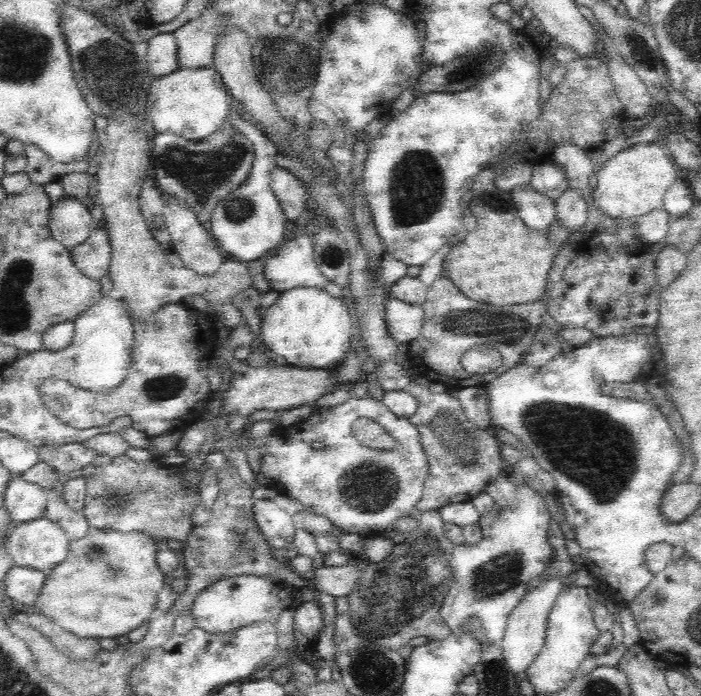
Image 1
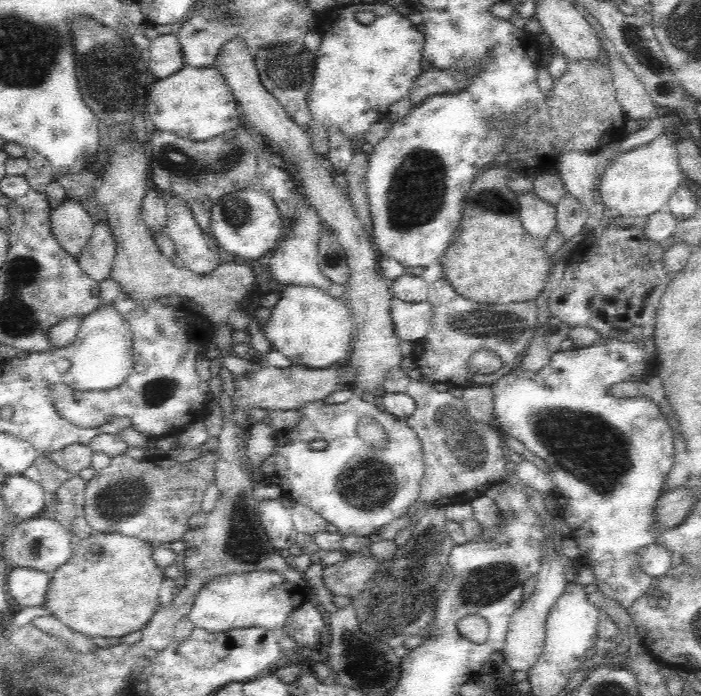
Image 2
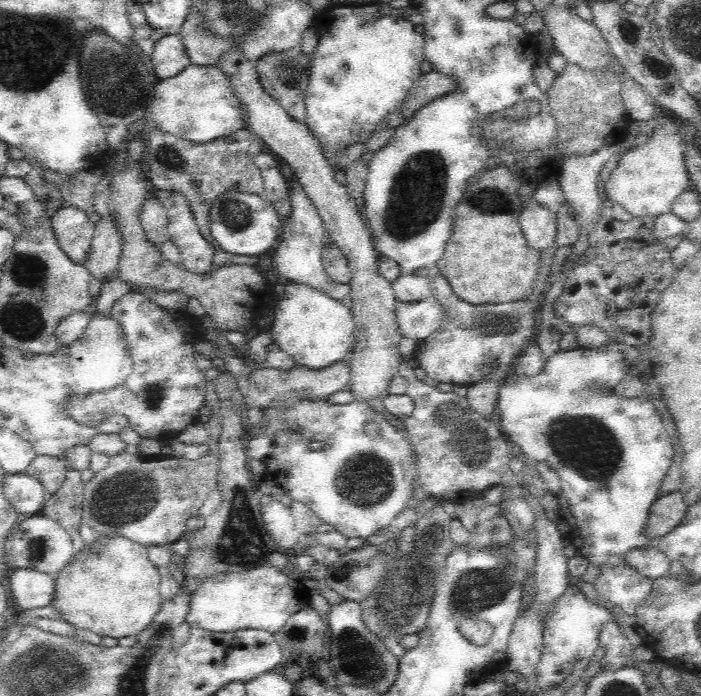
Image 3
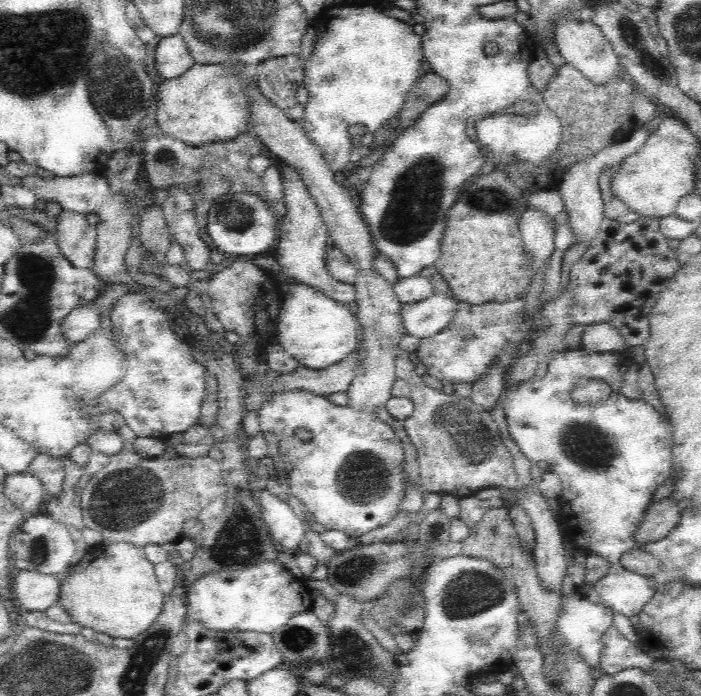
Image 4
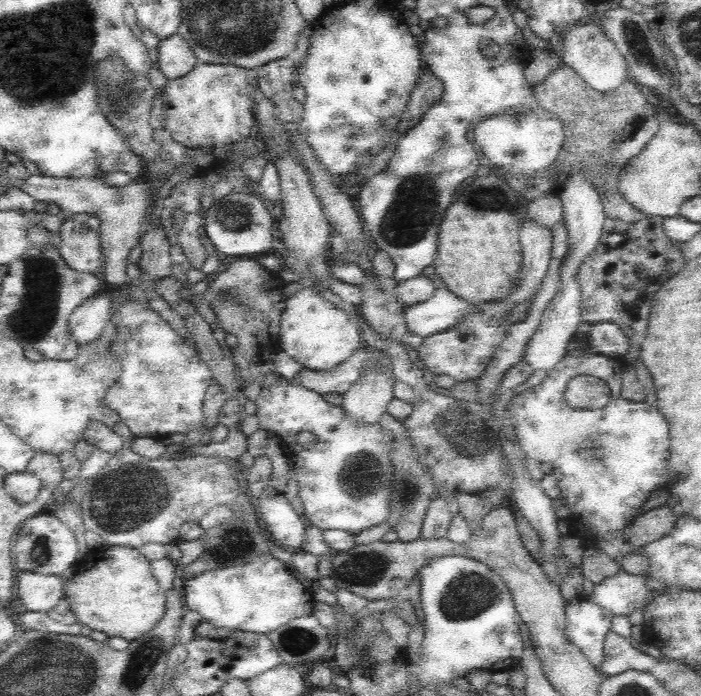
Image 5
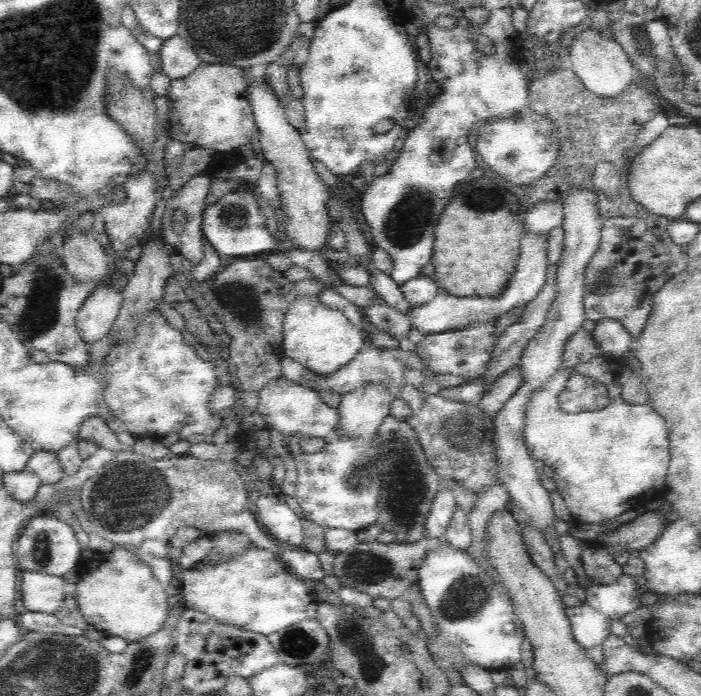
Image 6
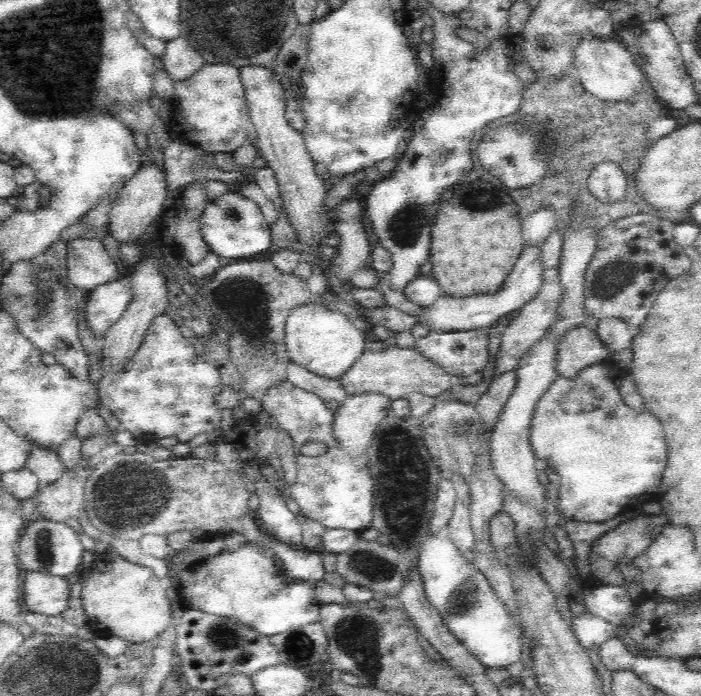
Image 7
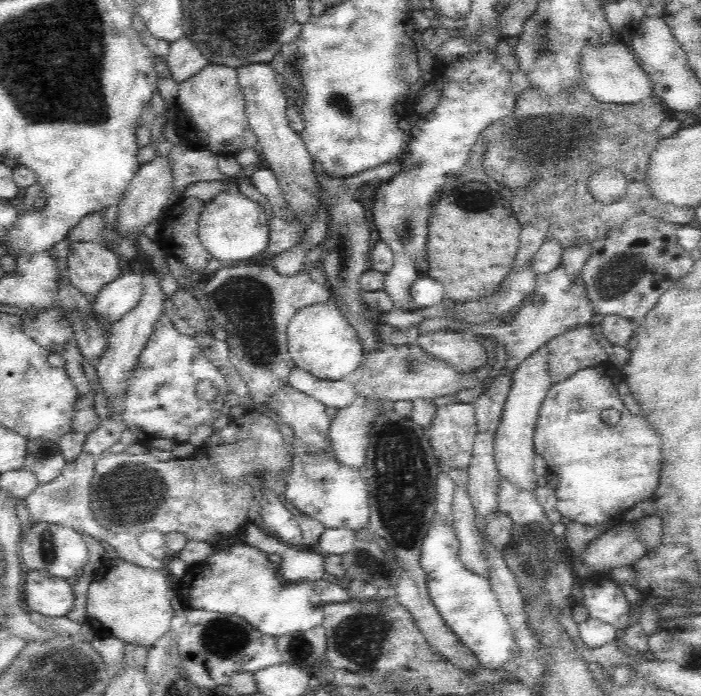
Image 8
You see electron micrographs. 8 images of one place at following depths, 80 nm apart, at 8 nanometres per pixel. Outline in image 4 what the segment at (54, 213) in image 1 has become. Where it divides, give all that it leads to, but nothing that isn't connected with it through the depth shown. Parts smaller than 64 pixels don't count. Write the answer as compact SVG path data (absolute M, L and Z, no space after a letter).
M63 210L55 218L57 245L76 268L92 269L97 227L88 223L82 212Z

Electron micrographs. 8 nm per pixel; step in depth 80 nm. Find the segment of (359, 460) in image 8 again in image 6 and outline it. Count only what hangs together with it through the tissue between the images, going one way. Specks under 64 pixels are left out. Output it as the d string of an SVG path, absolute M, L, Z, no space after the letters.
M369 383L361 388L341 396L338 412L341 420L341 429L350 438L365 438L370 440L382 424L385 416L390 415L390 406L395 396L390 393L386 385Z

